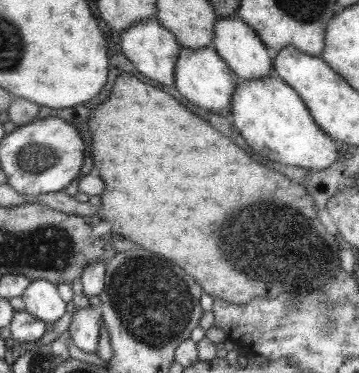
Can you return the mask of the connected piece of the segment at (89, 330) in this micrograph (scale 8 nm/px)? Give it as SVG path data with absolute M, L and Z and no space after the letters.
M88 306L75 310L67 328L68 335L72 338L73 345L86 354L97 353L98 330L100 328L98 307Z

